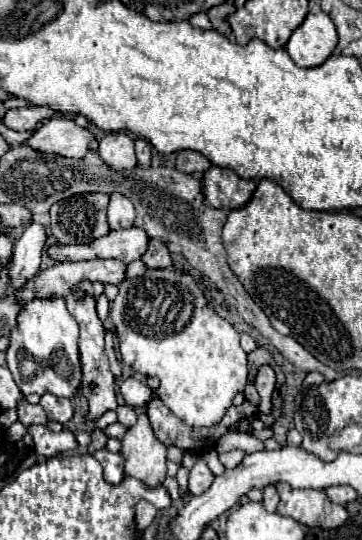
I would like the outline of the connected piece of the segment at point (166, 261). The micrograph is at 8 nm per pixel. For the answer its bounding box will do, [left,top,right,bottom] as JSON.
[142,239,172,269]

